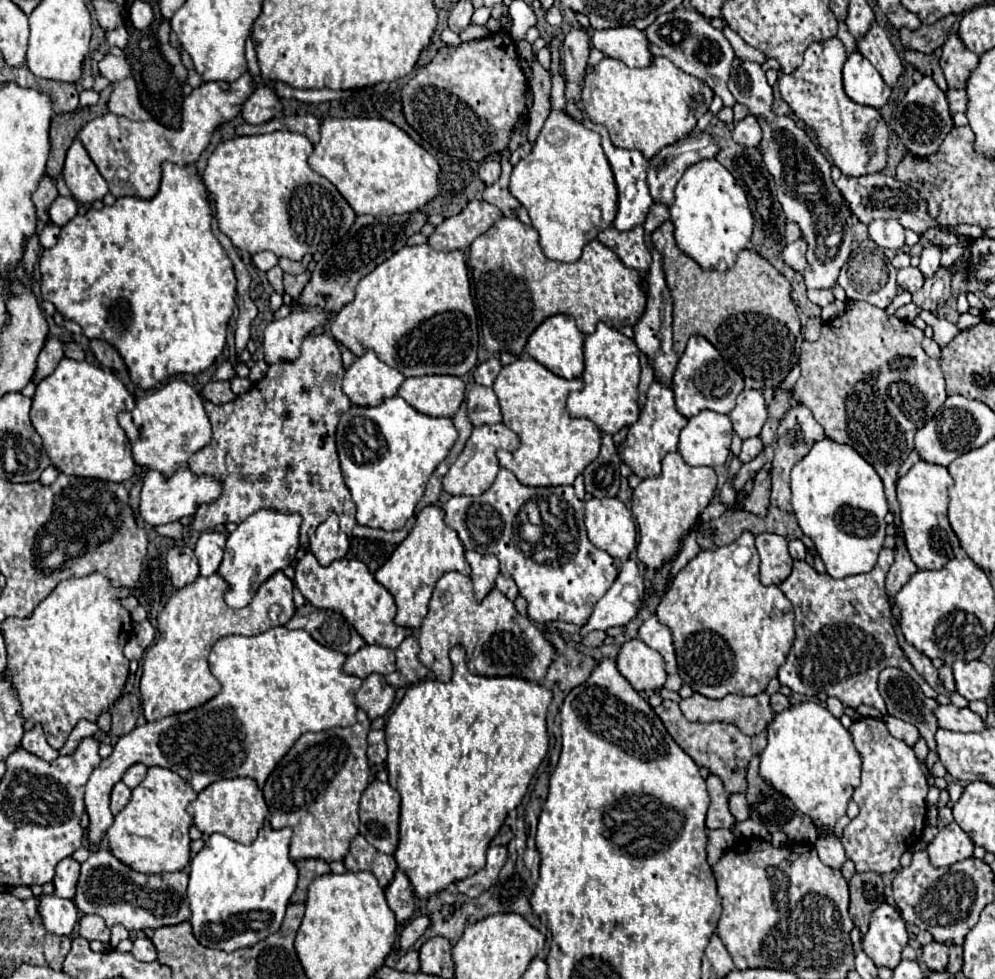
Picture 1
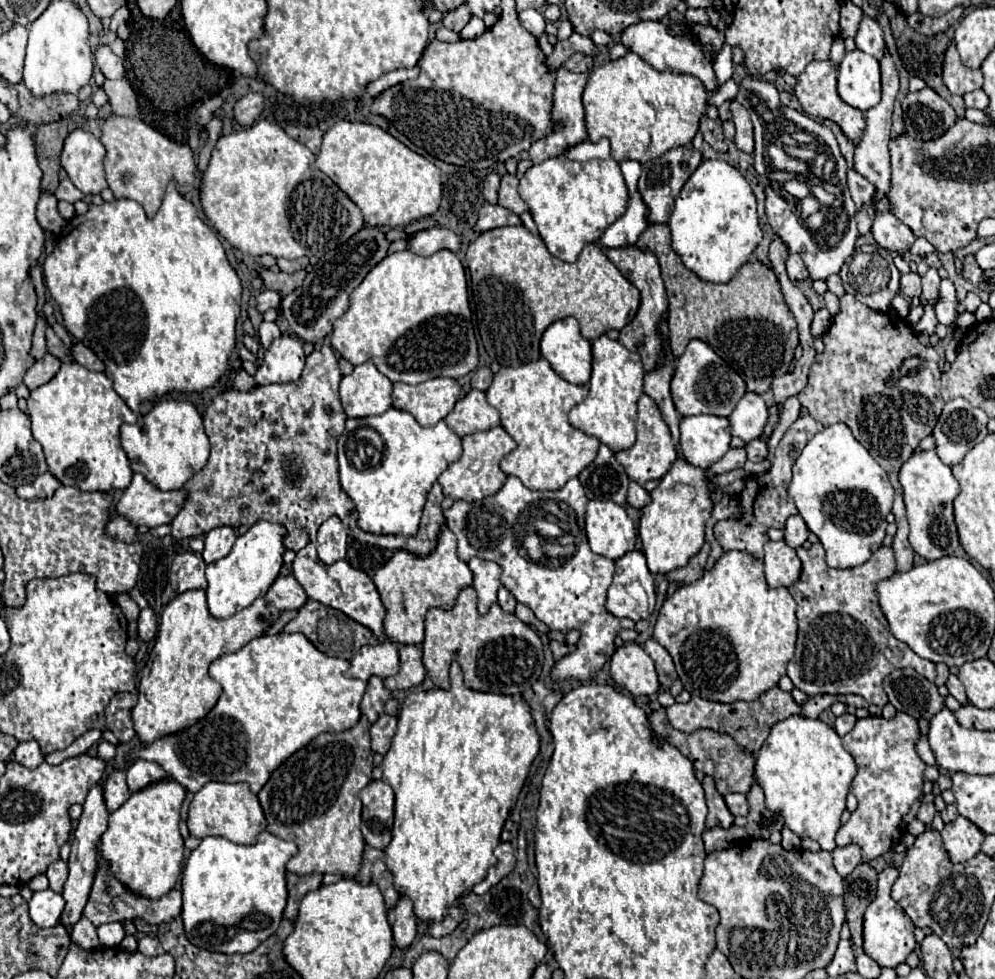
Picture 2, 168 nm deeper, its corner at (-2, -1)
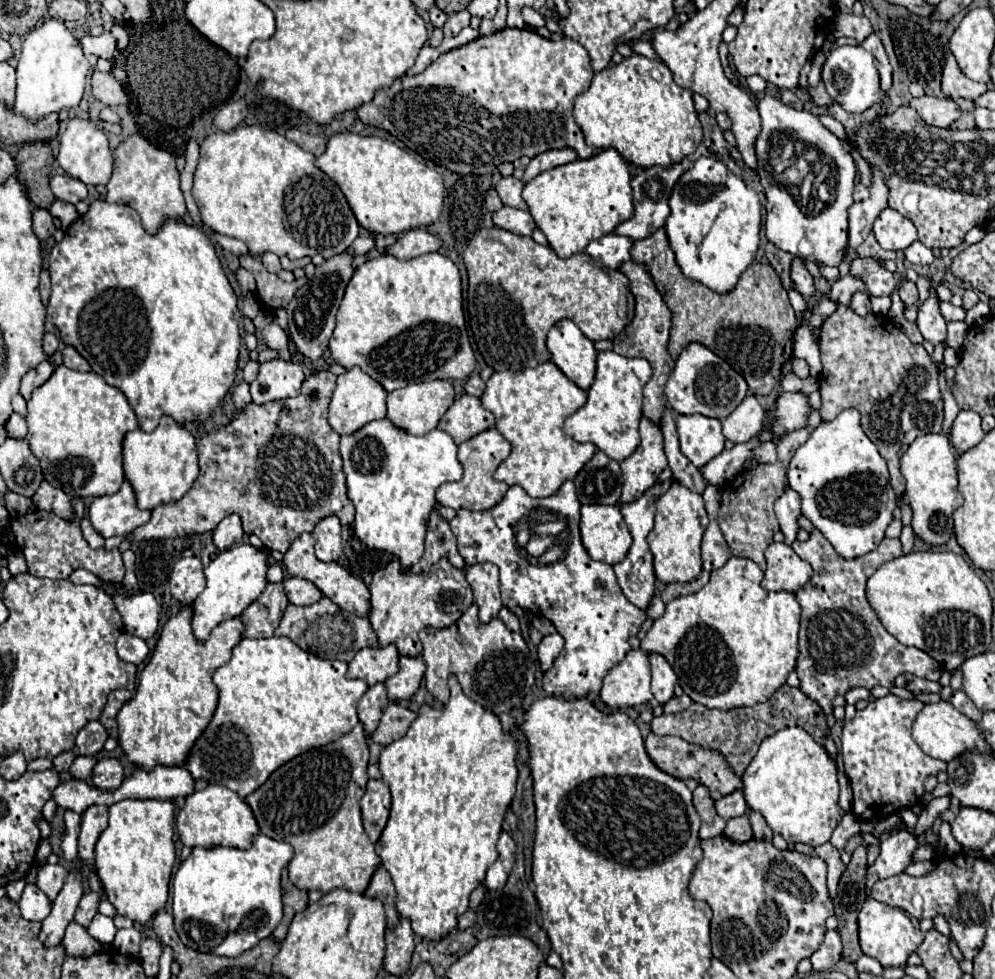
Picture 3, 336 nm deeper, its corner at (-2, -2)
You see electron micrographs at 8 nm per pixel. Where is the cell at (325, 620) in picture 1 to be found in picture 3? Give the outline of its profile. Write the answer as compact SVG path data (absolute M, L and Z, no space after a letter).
M321 598L319 602L311 606L289 604L283 612L281 624L275 630L275 636L291 638L301 650L315 654L319 658L331 658L331 660L343 660L343 662L349 662L361 648L377 646L377 636L369 620L349 614L349 612L341 614L339 606L329 598Z

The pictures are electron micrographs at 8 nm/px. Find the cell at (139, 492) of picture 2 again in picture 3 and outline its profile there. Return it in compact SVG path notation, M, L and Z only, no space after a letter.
M123 482L117 494L95 498L89 504L87 514L89 514L93 528L103 538L109 538L109 536L129 534L133 528L145 524L151 512L137 508L131 484Z

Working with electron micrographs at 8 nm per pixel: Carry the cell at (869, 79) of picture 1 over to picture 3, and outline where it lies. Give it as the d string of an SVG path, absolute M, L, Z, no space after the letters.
M835 46L821 68L821 80L833 102L847 112L865 112L869 106L881 100L879 72L875 68L873 56L863 46Z

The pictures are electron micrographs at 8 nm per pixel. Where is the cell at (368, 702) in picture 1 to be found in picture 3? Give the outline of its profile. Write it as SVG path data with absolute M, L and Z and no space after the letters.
M375 684L363 694L363 698L359 700L359 706L357 706L357 714L359 714L359 720L365 726L367 734L375 732L375 728L379 726L383 708L387 704L389 704L389 700L387 700L387 692L385 692L385 684Z

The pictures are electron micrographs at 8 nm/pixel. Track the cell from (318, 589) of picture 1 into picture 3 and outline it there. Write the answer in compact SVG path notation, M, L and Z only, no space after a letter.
M301 534L297 536L293 542L291 542L291 548L283 554L283 566L285 566L285 572L289 576L299 576L299 578L305 578L309 582L313 582L321 592L323 596L331 598L341 610L345 612L351 612L355 616L367 616L369 614L369 588L365 586L365 582L353 574L349 574L343 566L339 566L337 562L323 562L315 556L313 552L313 546L315 546L315 538L311 534Z

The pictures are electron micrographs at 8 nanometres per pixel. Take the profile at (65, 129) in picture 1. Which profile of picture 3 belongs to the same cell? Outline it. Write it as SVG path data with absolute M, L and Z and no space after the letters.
M45 142L25 144L15 156L15 166L19 166L17 176L25 184L27 196L37 208L49 208L55 200L49 188L51 162L53 154Z

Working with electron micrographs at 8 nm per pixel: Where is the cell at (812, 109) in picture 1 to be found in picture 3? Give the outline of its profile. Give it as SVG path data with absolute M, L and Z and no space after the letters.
M821 82L817 88L811 88L809 94L811 94L811 100L813 100L817 106L829 106L829 104L833 104L833 100L831 100L831 96L827 94L823 82Z

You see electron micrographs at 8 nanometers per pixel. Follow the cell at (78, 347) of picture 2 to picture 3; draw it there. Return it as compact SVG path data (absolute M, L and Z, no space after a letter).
M65 346L63 348L63 364L67 368L73 368L73 370L79 370L79 372L89 372L89 364L87 360L73 348L73 346Z

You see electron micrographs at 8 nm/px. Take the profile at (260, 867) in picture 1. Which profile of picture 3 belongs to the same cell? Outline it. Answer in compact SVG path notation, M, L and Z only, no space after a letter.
M257 834L251 848L193 848L173 878L175 930L187 948L217 956L239 956L267 938L283 916L281 872L293 858L287 842Z

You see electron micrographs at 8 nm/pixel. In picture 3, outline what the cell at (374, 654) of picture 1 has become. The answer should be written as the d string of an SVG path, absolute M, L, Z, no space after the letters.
M389 644L385 648L363 648L349 662L347 678L359 678L365 680L369 686L375 686L397 674L397 662L399 654L395 644Z

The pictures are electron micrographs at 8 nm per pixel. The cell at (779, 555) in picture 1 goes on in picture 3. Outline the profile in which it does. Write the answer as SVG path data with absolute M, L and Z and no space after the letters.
M771 542L765 550L767 570L763 588L773 592L797 592L813 576L811 564L801 560L785 542Z

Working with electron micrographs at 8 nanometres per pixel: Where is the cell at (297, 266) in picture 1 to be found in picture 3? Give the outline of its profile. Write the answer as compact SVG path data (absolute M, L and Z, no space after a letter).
M281 256L281 266L283 266L283 270L301 270L301 268L305 268L307 264L311 262L311 258L309 256L305 256L305 258L299 258L299 260L289 260L287 256Z

